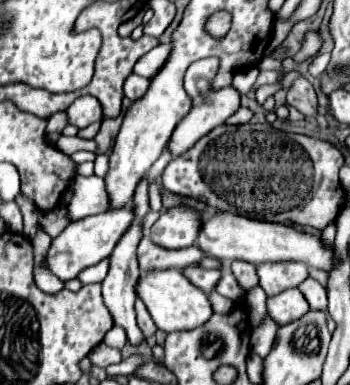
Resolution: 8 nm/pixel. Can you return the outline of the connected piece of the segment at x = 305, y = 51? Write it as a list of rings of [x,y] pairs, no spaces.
[[[308,32],[308,34],[306,34],[306,40],[304,40],[304,44],[302,44],[302,50],[294,56],[294,60],[296,60],[296,62],[302,62],[302,60],[306,60],[308,56],[314,56],[314,54],[318,52],[320,44],[322,44],[320,34],[318,34],[318,32]]]

